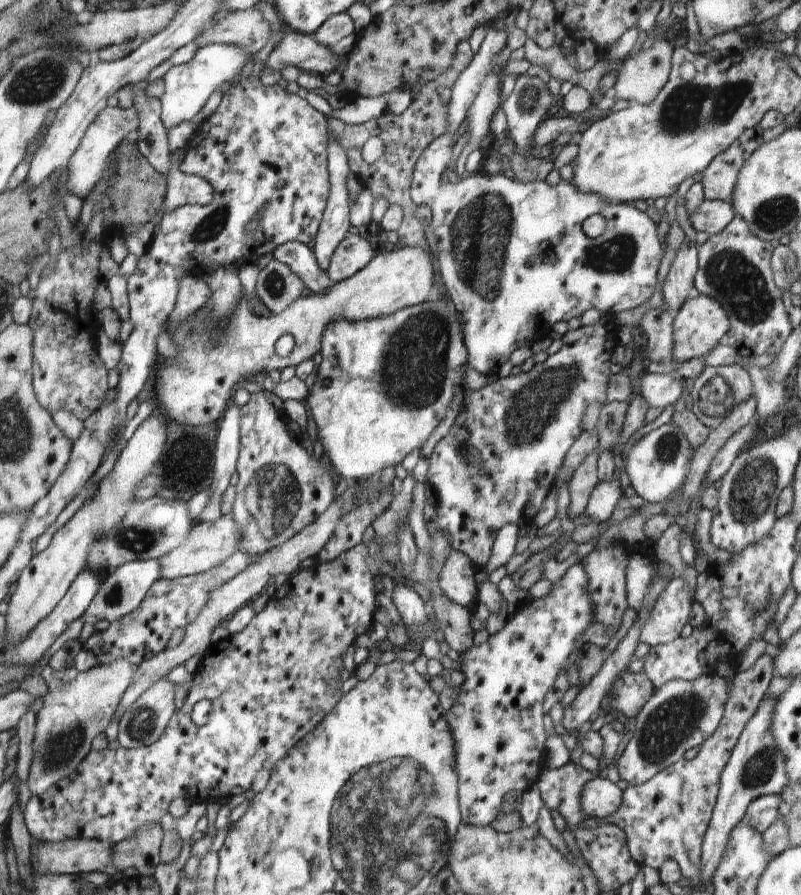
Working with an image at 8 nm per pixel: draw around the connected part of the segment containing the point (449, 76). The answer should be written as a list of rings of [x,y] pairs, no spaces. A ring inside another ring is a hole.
[[[468,40],[461,41],[452,57],[448,70],[441,72],[434,80],[422,87],[418,87],[418,98],[413,101],[405,112],[395,115],[386,110],[380,117],[365,123],[351,125],[328,115],[327,130],[334,140],[346,151],[349,170],[353,172],[361,184],[368,187],[374,198],[383,196],[389,204],[399,204],[403,210],[403,219],[396,231],[398,242],[403,247],[423,248],[429,252],[429,242],[426,238],[427,222],[416,216],[417,204],[411,199],[410,187],[416,161],[424,149],[447,129],[447,104],[451,97],[451,88],[458,75],[471,63],[474,53],[470,49]],[[378,137],[385,144],[383,155],[374,163],[367,164],[361,157],[363,142],[369,138]]]

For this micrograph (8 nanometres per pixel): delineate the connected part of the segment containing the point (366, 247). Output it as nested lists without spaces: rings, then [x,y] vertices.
[[[352,230],[332,253],[326,274],[333,283],[346,280],[362,270],[375,254],[377,250],[370,247],[368,240]]]

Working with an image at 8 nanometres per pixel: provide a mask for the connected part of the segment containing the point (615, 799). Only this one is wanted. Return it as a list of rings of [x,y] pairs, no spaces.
[[[606,776],[589,780],[581,796],[581,807],[586,819],[605,819],[614,814],[623,801],[623,790]]]

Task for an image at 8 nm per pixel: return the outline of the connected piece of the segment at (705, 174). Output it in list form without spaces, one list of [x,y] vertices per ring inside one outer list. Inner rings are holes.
[[[758,128],[744,129],[724,152],[716,155],[698,178],[705,198],[731,202],[740,167],[762,143]]]

